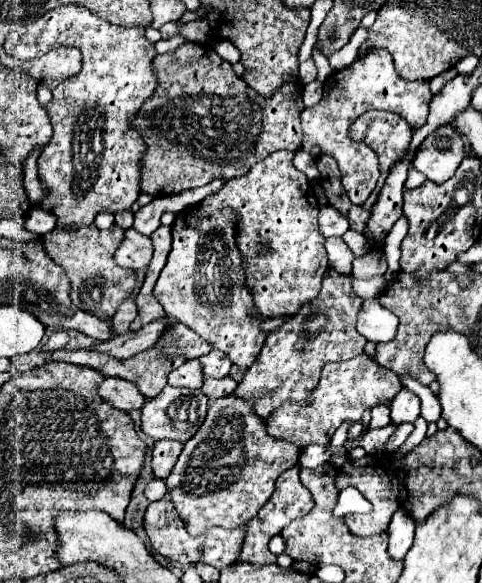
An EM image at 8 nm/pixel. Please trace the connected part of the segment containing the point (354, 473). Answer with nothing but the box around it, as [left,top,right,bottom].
[335,457,399,537]

